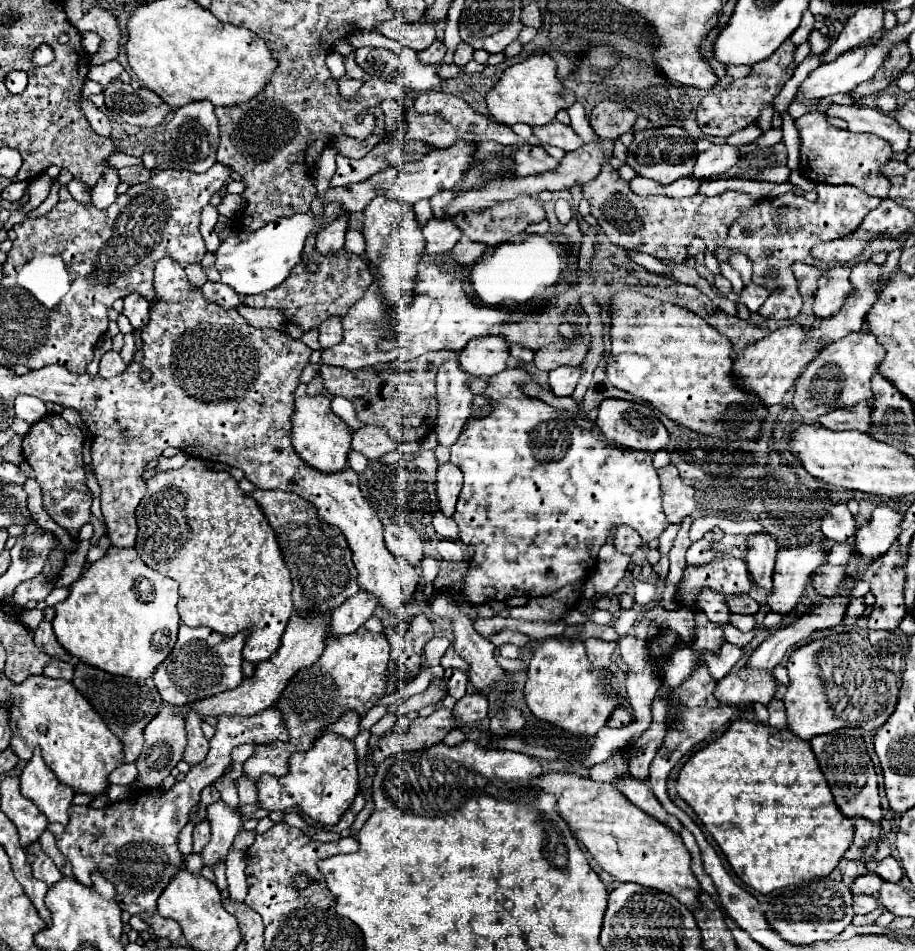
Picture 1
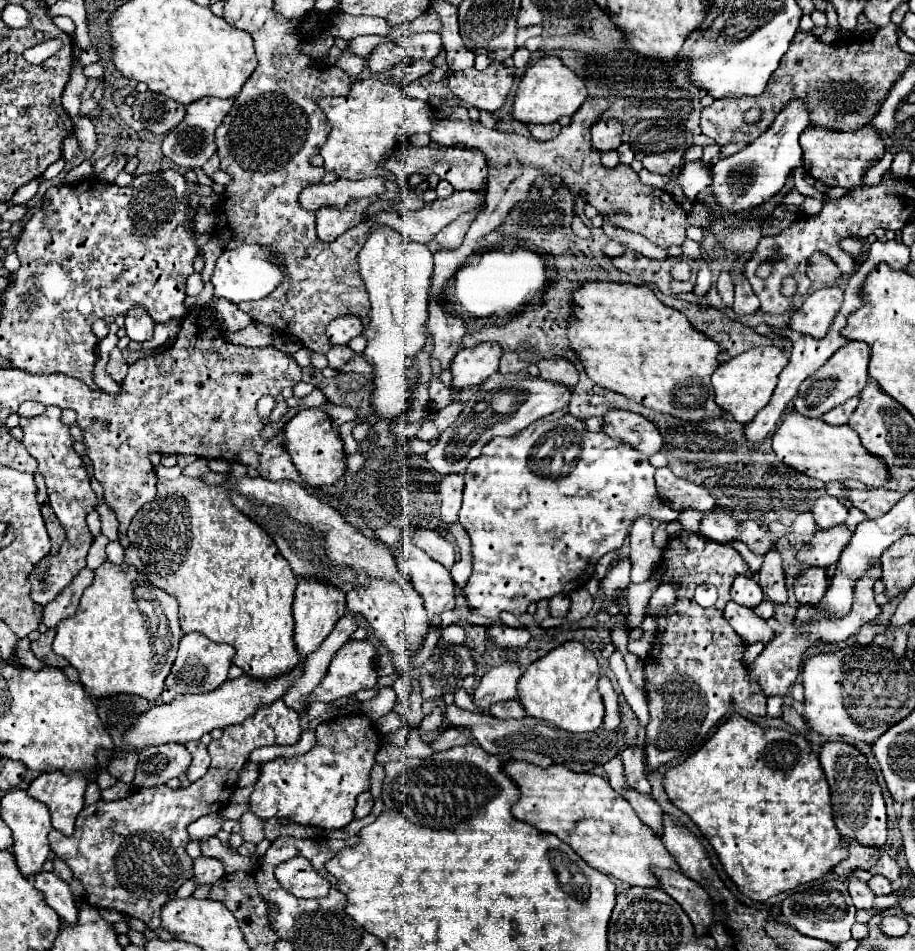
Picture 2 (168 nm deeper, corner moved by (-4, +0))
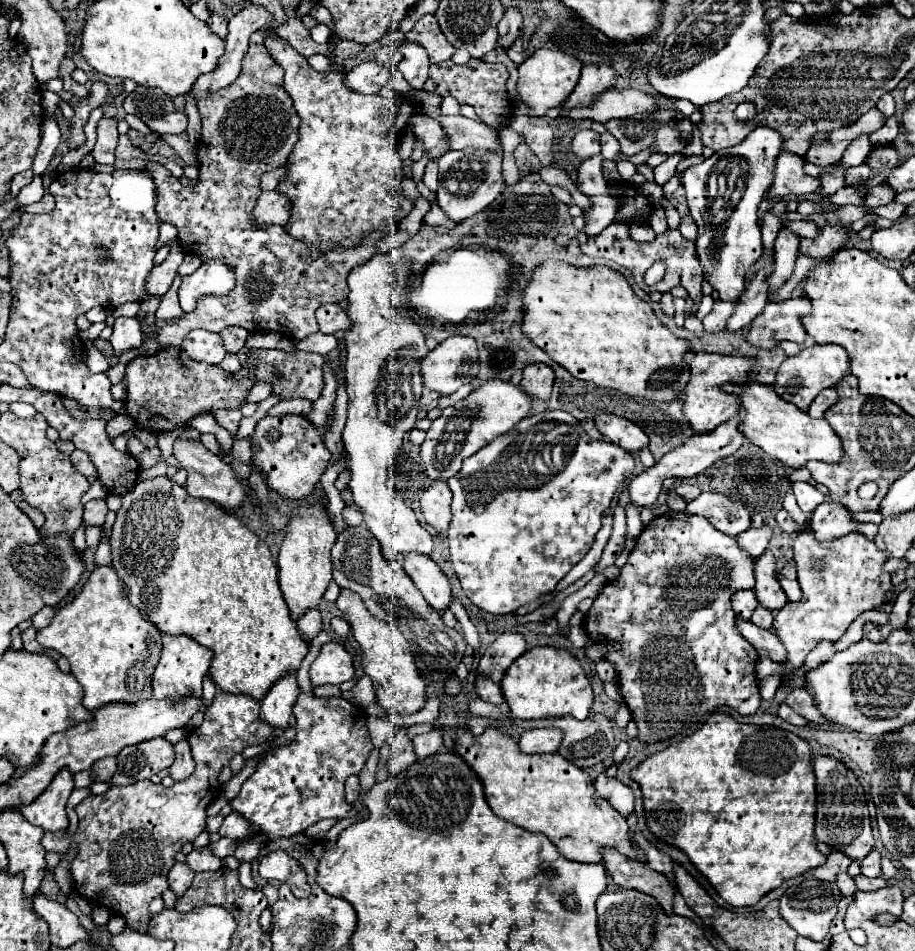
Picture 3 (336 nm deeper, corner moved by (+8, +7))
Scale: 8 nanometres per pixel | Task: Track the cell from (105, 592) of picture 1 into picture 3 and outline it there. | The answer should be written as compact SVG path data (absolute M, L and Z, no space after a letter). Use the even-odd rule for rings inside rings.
M97 567L87 579L83 591L67 607L61 607L45 629L37 631L37 641L43 647L53 647L67 657L71 673L83 687L83 707L89 711L95 711L107 703L141 703L151 697L151 675L159 661L161 637L163 635L157 633L155 625L149 625L139 609L129 605L127 589L113 567Z

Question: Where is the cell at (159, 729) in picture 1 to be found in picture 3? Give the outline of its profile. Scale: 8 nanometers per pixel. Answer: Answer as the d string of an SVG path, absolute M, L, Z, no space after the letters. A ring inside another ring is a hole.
M155 737L129 745L117 753L117 771L111 777L111 785L131 785L141 779L149 779L161 769L171 767L175 761L175 751L169 741Z

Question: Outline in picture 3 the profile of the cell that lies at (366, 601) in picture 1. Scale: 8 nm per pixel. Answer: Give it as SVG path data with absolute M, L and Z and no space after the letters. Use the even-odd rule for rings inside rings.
M295 673L285 675L275 683L275 687L267 693L267 697L261 701L261 711L259 717L263 723L277 727L277 729L287 729L293 727L293 705L297 701L297 695L301 693L295 681Z

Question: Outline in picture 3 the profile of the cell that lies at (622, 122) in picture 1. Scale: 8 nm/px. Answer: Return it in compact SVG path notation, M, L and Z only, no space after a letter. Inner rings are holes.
M581 129L573 135L573 141L571 141L571 147L569 151L577 157L577 159L589 159L593 155L597 155L601 151L601 145L599 145L599 133L591 131L591 129Z

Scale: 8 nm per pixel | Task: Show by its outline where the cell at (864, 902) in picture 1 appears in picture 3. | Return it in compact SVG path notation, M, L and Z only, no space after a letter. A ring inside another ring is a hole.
M839 873L837 875L837 887L843 895L853 895L857 891L857 885L853 883L853 877L849 873Z

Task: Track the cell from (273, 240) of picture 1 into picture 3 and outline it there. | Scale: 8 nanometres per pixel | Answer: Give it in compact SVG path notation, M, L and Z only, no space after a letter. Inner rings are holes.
M223 261L203 263L195 273L181 279L179 285L179 305L183 311L193 309L197 297L201 295L225 295L233 289L235 277Z

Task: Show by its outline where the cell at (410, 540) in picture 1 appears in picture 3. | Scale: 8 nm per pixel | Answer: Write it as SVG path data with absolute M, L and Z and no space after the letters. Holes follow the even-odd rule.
M413 553L413 557L405 557L405 561L401 565L433 609L437 609L437 611L449 609L449 605L451 605L449 581L447 581L445 573L437 567L437 563L431 561L429 555Z

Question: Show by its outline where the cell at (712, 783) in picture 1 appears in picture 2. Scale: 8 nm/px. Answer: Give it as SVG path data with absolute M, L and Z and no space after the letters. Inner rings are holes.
M731 716L725 724L719 726L719 730L705 742L705 746L701 750L697 750L693 756L689 756L683 764L667 770L665 774L665 782L663 782L665 790L667 790L667 796L669 800L679 806L685 814L689 814L689 818L699 826L699 830L703 832L703 836L709 838L709 842L713 844L713 848L717 850L719 858L721 858L721 864L725 868L725 872L729 874L729 878L737 884L737 888L751 900L755 902L765 902L769 900L771 896L777 896L779 892L785 892L785 890L791 890L791 888L797 888L799 884L805 884L805 882L813 882L817 878L822 878L831 872L841 860L847 858L847 850L843 848L843 838L841 834L837 832L835 828L835 822L833 822L833 812L831 812L831 794L829 794L829 784L825 780L825 774L823 774L823 768L817 760L817 754L811 746L811 742L803 736L803 734L793 734L793 732L787 732L787 730L777 730L777 728L761 728L753 722L749 722L747 718L743 716Z

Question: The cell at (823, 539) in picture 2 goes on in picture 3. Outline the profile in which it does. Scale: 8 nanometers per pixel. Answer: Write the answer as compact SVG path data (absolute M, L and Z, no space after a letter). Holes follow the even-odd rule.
M839 501L819 505L811 515L811 529L815 531L815 537L819 541L829 541L829 537L841 537L853 531L863 533L867 539L873 539L877 535L875 523L855 521L847 507Z

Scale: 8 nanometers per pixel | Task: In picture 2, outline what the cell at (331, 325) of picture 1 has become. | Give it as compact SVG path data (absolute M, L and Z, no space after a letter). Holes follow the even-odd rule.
M341 316L335 318L327 328L327 338L331 340L331 344L347 344L351 338L359 336L363 330L361 326L361 318L359 316Z

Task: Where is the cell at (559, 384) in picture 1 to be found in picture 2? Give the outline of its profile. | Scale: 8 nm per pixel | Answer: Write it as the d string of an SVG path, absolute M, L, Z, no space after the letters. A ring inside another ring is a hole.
M493 374L477 392L465 402L463 412L457 420L439 436L437 444L423 456L431 468L439 474L463 474L469 460L481 454L481 448L495 436L513 436L517 430L529 426L531 422L565 410L571 402L571 388L559 382L549 382L543 378L521 378L521 374Z

